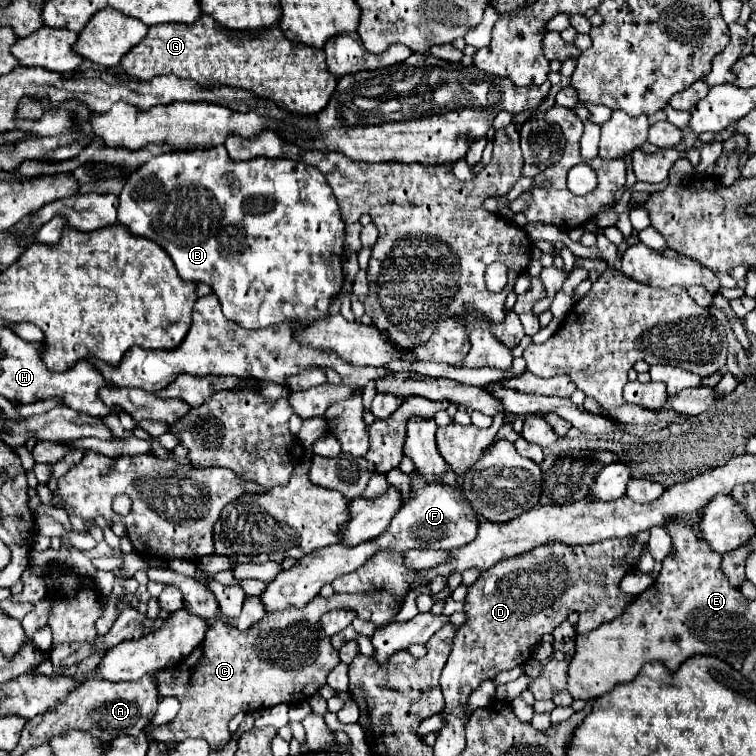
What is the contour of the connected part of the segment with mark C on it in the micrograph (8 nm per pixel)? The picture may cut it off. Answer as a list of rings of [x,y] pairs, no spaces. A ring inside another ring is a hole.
[[[334,593],[328,599],[314,597],[302,609],[290,607],[284,611],[266,613],[264,619],[248,633],[240,633],[238,629],[226,625],[222,619],[216,619],[214,625],[208,627],[202,645],[198,645],[198,649],[194,649],[188,657],[184,657],[182,663],[174,665],[174,669],[166,669],[166,671],[162,669],[162,671],[154,673],[158,677],[160,695],[162,697],[164,695],[176,697],[180,701],[180,711],[168,725],[150,729],[148,737],[152,741],[166,741],[166,743],[178,743],[178,741],[184,741],[188,737],[202,737],[208,741],[210,749],[216,751],[216,749],[222,749],[230,741],[228,723],[234,715],[264,711],[264,709],[270,709],[278,703],[288,703],[288,705],[302,703],[308,697],[312,697],[314,693],[318,693],[318,689],[326,683],[328,673],[340,663],[338,653],[326,653],[326,649],[322,649],[322,629],[320,629],[318,621],[330,609],[342,609],[342,607],[354,609],[360,619],[372,621],[378,627],[378,625],[386,625],[390,621],[390,617],[398,613],[400,601],[396,601],[388,593],[370,593],[370,595]]]

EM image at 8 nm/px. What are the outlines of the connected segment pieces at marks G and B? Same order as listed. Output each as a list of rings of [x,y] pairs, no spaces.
[[[206,15],[192,25],[166,23],[150,27],[148,35],[120,63],[130,77],[140,81],[174,73],[176,77],[196,81],[204,89],[228,85],[250,91],[254,97],[272,101],[280,109],[298,115],[320,113],[338,83],[326,67],[322,49],[286,39],[278,25],[258,31],[230,31]]]
[[[224,145],[212,147],[212,149],[192,149],[192,151],[172,151],[158,157],[152,157],[148,163],[144,163],[140,169],[128,175],[124,189],[120,193],[120,205],[118,205],[118,223],[122,223],[132,235],[146,237],[154,243],[158,243],[174,261],[178,275],[186,281],[206,283],[212,287],[216,297],[220,299],[222,311],[230,321],[236,321],[238,325],[246,329],[260,329],[278,325],[282,321],[314,321],[328,315],[328,307],[334,295],[340,293],[344,277],[342,277],[342,265],[340,255],[344,249],[344,221],[340,217],[336,197],[324,179],[324,175],[302,161],[294,159],[270,159],[270,157],[254,157],[250,161],[232,161],[226,153]]]

